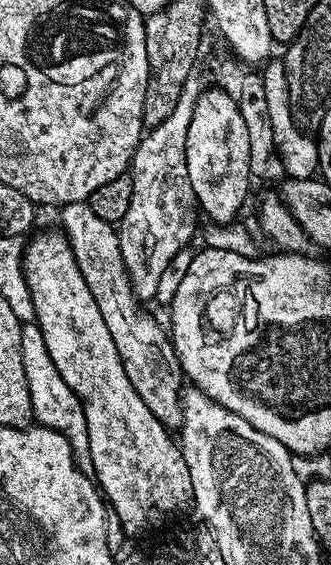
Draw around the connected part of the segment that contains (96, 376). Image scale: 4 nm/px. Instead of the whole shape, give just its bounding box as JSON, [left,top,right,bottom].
[22,231,193,533]

